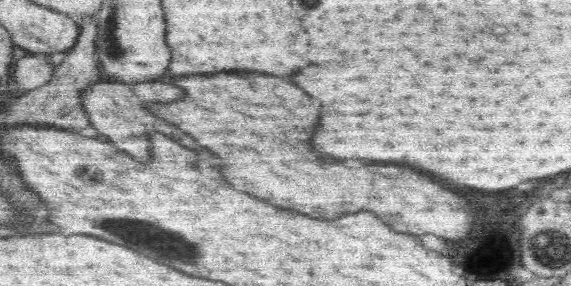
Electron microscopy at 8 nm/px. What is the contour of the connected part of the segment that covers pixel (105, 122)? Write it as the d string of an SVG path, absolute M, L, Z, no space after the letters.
M98 81L88 85L83 90L82 106L88 116L92 127L96 128L98 136L108 136L120 150L128 152L136 160L150 160L150 150L146 134L158 133L170 136L172 140L180 142L186 148L192 150L204 150L200 144L196 144L194 138L186 136L182 130L178 130L172 124L166 124L164 120L154 116L152 112L145 108L148 103L171 103L184 96L182 88L162 84L160 81L149 83L120 83L118 81Z

